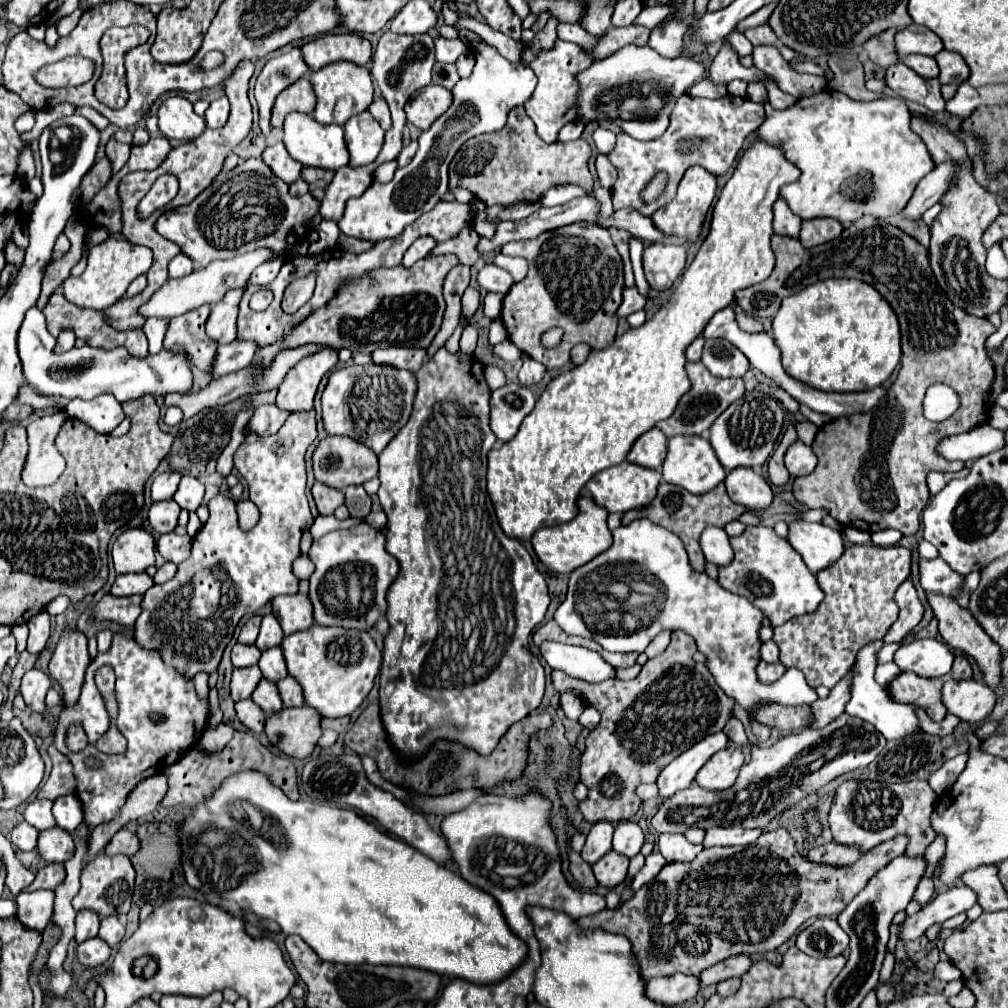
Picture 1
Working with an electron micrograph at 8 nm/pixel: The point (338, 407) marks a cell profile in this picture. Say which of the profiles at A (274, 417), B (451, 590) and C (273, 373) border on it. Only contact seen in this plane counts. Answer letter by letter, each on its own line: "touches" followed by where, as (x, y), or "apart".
A: apart
B: touches (409, 414)
C: apart

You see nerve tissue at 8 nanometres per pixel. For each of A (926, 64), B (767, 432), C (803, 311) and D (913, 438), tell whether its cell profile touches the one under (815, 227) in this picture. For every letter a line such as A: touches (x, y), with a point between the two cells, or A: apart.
A: apart
B: apart
C: apart
D: touches (831, 240)

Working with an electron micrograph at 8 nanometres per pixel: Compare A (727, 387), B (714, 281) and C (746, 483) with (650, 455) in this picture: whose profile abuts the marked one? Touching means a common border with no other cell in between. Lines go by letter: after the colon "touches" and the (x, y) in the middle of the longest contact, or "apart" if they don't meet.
A: touches (661, 431)
B: touches (635, 440)
C: apart

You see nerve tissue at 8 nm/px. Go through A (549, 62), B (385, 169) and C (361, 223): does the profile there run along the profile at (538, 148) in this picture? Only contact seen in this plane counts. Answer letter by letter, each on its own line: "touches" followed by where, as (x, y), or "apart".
A: touches (535, 128)
B: apart
C: touches (485, 132)

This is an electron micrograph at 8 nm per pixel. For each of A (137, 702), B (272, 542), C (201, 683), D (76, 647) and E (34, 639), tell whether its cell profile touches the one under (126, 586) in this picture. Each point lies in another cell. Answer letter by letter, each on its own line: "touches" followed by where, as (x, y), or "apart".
A: apart
B: touches (147, 589)
C: apart
D: apart
E: apart

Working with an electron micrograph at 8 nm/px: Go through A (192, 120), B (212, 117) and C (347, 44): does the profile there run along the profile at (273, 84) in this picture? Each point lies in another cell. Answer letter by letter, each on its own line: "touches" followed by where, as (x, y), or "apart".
A: apart
B: apart
C: touches (303, 58)

